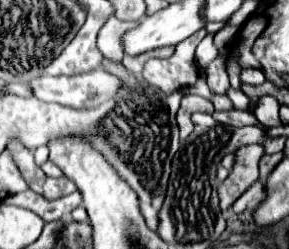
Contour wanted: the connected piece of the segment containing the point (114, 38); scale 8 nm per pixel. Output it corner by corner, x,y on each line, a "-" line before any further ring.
110,16
108,22
102,26
98,36
98,48
104,54
106,60
122,62
124,50
122,50
122,34
130,28
134,28
138,22
120,22
118,18

